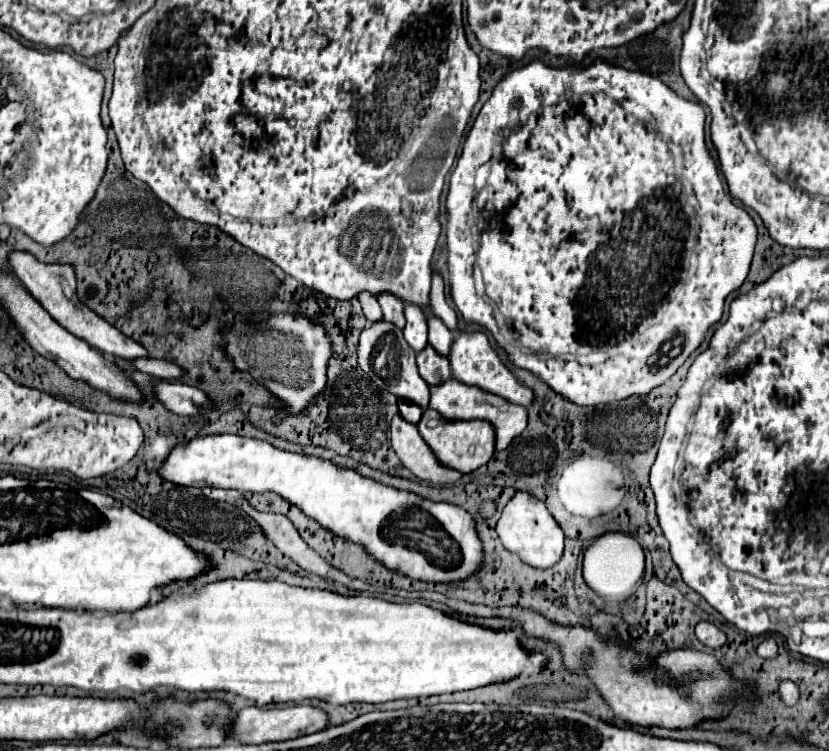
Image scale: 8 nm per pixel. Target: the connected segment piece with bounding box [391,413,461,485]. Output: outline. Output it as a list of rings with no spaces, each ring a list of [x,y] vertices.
[[[399,413],[391,421],[391,441],[401,463],[419,479],[441,485],[455,483],[461,479],[461,473],[457,469],[443,465],[435,457],[433,449],[421,439],[417,425],[405,421]]]

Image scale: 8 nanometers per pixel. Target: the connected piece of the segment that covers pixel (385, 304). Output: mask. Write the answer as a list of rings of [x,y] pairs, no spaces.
[[[379,293],[379,295],[377,295],[377,301],[379,301],[381,309],[383,309],[385,321],[391,321],[393,325],[397,325],[397,327],[403,329],[403,325],[405,325],[403,303],[401,303],[395,295],[391,295],[391,293]]]

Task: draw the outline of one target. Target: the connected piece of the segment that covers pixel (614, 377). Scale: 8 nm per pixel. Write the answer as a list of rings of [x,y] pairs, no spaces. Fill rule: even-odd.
[[[537,59],[531,61],[529,65],[521,67],[521,69],[511,71],[493,89],[493,95],[489,97],[489,101],[483,105],[481,113],[477,115],[477,119],[475,119],[475,123],[473,123],[473,127],[471,127],[471,131],[469,131],[465,143],[463,143],[461,157],[457,159],[457,165],[453,169],[451,185],[449,185],[449,195],[447,195],[447,211],[449,211],[449,223],[447,223],[449,283],[451,283],[453,301],[457,303],[457,311],[463,315],[463,319],[469,321],[469,323],[481,323],[481,325],[485,325],[495,335],[497,344],[508,354],[511,354],[511,359],[513,359],[513,363],[517,367],[525,367],[525,369],[533,371],[545,383],[549,383],[551,389],[555,389],[557,393],[563,393],[563,397],[567,397],[569,401],[573,401],[577,405],[607,406],[619,402],[621,399],[627,399],[631,395],[645,395],[653,387],[665,383],[685,363],[685,359],[699,347],[699,343],[703,341],[703,337],[709,331],[709,327],[715,325],[721,319],[725,297],[731,291],[739,289],[743,285],[745,277],[747,277],[747,271],[749,271],[749,265],[751,265],[751,259],[753,259],[753,247],[755,247],[755,241],[757,241],[757,227],[755,227],[753,219],[749,217],[749,213],[743,211],[743,207],[735,205],[731,197],[727,197],[723,181],[719,179],[719,171],[717,171],[717,167],[715,167],[715,163],[713,163],[713,159],[711,159],[711,155],[709,155],[709,151],[705,147],[705,129],[703,127],[705,127],[705,111],[703,111],[703,107],[699,103],[691,103],[691,101],[683,99],[681,95],[673,93],[665,83],[661,83],[659,79],[649,77],[645,73],[629,73],[625,69],[607,65],[603,61],[593,63],[589,69],[551,69],[551,67],[543,65]],[[605,83],[611,83],[611,87],[607,87],[609,95],[615,97],[615,99],[619,99],[619,101],[609,99],[609,97],[605,97],[605,95],[599,93],[601,89],[605,89]],[[505,129],[509,129],[507,131],[509,137],[507,137],[507,141],[503,145],[503,157],[493,163],[491,175],[487,179],[487,187],[485,187],[485,197],[493,197],[493,201],[501,201],[501,209],[495,207],[493,213],[487,215],[489,219],[485,219],[485,221],[479,223],[479,251],[477,251],[475,237],[473,237],[475,235],[473,233],[473,227],[475,227],[473,197],[477,195],[477,191],[475,191],[475,173],[481,167],[481,163],[487,163],[491,159],[493,147],[505,139]],[[667,143],[675,143],[683,151],[683,161],[685,161],[683,167],[681,167],[683,181],[675,177],[673,157],[671,157],[671,153],[667,149]],[[475,251],[477,251],[477,263],[479,263],[479,267],[483,271],[483,279],[485,279],[485,285],[487,285],[485,293],[495,303],[495,307],[499,309],[499,313],[507,321],[513,321],[513,328],[509,328],[508,326],[500,327],[497,319],[495,319],[495,315],[493,315],[493,305],[489,305],[489,301],[485,301],[485,297],[479,297],[477,291],[475,291],[475,277],[473,277]],[[675,333],[683,333],[687,337],[687,343],[683,345],[683,353],[677,355],[675,359],[671,359],[667,365],[651,363],[649,357],[653,353],[657,353],[661,349],[661,345],[665,341],[669,341]],[[521,343],[527,345],[527,347],[531,347],[531,349],[535,349],[535,351],[551,353],[551,355],[565,355],[565,353],[583,355],[583,353],[593,353],[593,351],[601,351],[603,349],[605,353],[609,351],[611,357],[599,359],[599,363],[595,363],[595,365],[581,365],[575,357],[571,357],[567,361],[563,361],[561,357],[545,357],[541,353],[533,353],[533,351],[525,349]]]

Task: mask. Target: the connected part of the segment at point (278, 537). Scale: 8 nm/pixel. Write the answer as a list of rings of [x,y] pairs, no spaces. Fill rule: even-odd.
[[[205,487],[205,489],[203,489],[203,495],[209,497],[209,499],[213,499],[213,501],[225,501],[225,503],[231,503],[231,505],[235,505],[235,507],[241,507],[249,517],[253,517],[253,519],[257,521],[257,525],[261,527],[265,539],[267,539],[275,549],[279,549],[285,557],[289,557],[293,563],[297,563],[301,569],[305,569],[305,571],[309,571],[309,573],[315,573],[315,575],[319,575],[319,577],[323,577],[323,579],[329,579],[329,581],[343,581],[343,583],[347,583],[347,577],[345,577],[339,569],[335,571],[335,569],[333,569],[329,563],[325,563],[305,541],[301,541],[301,535],[297,533],[295,525],[293,525],[285,515],[281,515],[281,513],[261,513],[261,511],[253,509],[253,507],[247,503],[247,499],[243,497],[241,491],[225,491],[225,489]],[[219,491],[223,491],[223,495],[221,495]]]

